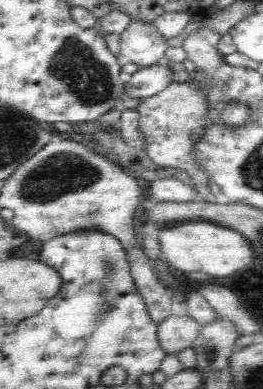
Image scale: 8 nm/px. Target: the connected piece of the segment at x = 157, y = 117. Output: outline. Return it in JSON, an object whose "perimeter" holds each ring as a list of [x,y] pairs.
{"perimeter":[[[190,80],[185,83],[173,81],[158,95],[143,98],[137,109],[140,112],[140,132],[144,132],[144,136],[148,140],[146,154],[148,154],[150,160],[160,168],[173,167],[186,172],[198,188],[201,199],[210,202],[213,195],[206,186],[206,181],[209,178],[200,167],[197,167],[197,163],[193,159],[193,146],[197,141],[197,134],[208,119],[208,116],[206,116],[208,115],[206,94],[194,90]]]}

